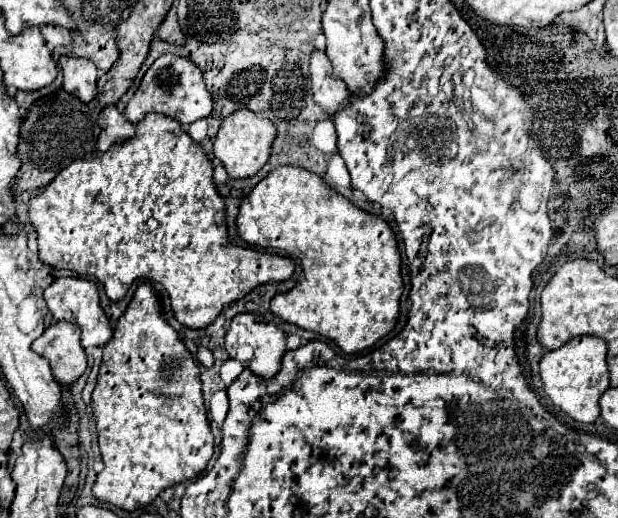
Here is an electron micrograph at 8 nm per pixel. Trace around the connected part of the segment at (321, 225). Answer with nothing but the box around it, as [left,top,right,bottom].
[237,166,403,354]

